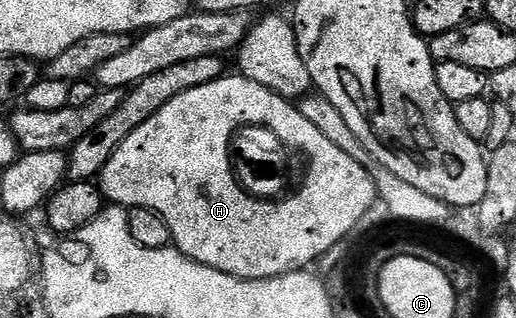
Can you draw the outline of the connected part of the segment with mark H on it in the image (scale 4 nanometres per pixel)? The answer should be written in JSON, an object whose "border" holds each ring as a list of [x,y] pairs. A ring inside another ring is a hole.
{"border":[[[224,76],[209,84],[201,84],[201,88],[189,88],[189,92],[181,92],[169,100],[165,108],[145,120],[145,124],[134,130],[119,145],[117,152],[113,152],[101,175],[101,189],[108,203],[158,212],[161,220],[169,224],[174,249],[187,258],[235,278],[278,278],[281,274],[302,271],[310,267],[307,266],[310,262],[311,265],[318,263],[322,254],[336,249],[343,242],[344,231],[359,218],[364,206],[376,205],[375,180],[368,167],[341,152],[333,140],[325,140],[321,131],[301,116],[292,99],[283,98],[248,78],[234,77]],[[238,122],[267,122],[267,126],[279,130],[287,142],[302,147],[310,171],[307,189],[282,205],[259,205],[240,194],[231,174],[227,174],[227,134],[231,134],[231,126]]]}

